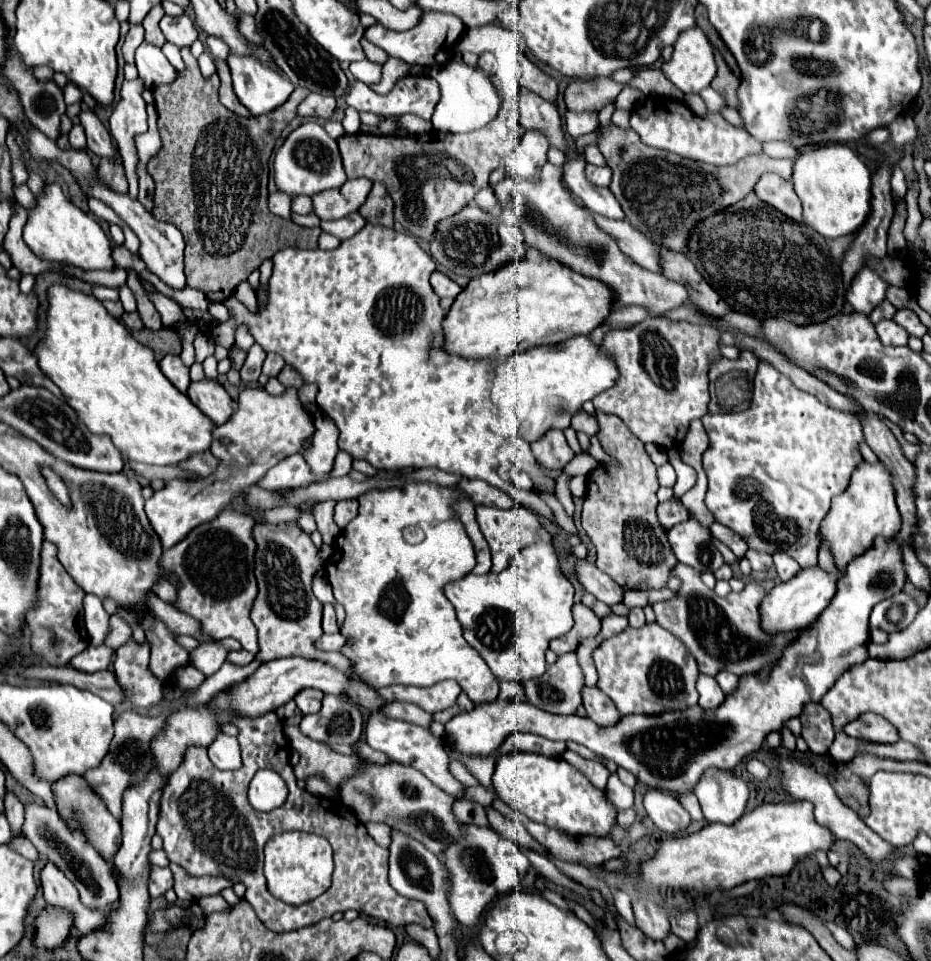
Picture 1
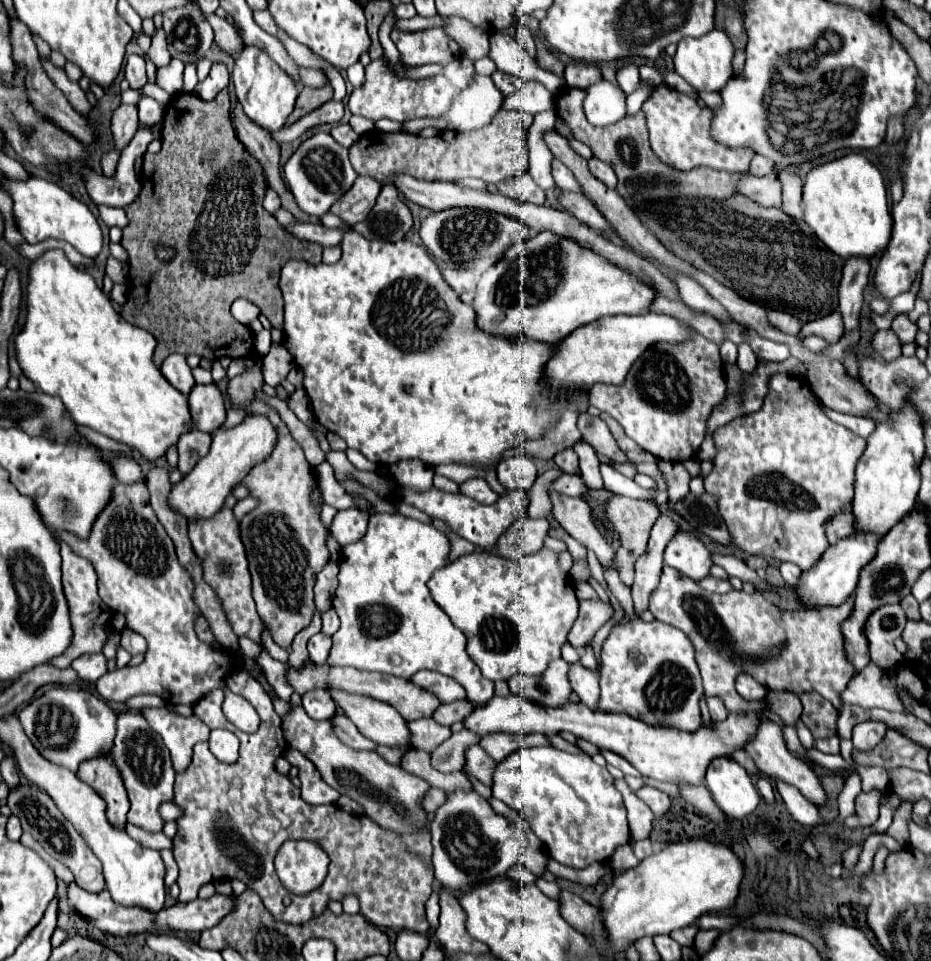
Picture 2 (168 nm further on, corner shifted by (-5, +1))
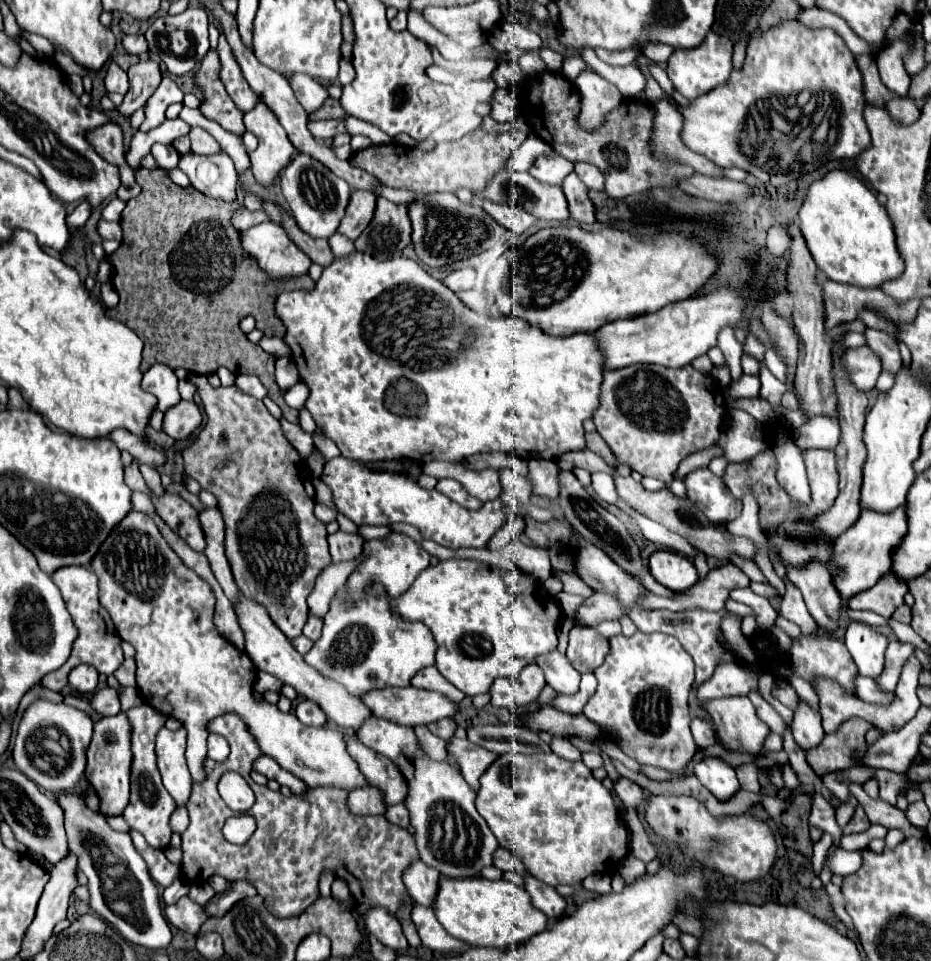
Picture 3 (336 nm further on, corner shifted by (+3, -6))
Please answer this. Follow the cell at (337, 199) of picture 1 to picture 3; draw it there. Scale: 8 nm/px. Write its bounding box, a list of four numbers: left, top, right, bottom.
[338,191,376,239]

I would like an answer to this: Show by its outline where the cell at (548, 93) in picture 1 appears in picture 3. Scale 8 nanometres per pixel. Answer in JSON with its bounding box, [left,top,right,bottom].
[540,48,563,72]

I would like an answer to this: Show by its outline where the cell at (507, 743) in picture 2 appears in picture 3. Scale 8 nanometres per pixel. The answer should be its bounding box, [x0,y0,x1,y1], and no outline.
[448,737,498,791]

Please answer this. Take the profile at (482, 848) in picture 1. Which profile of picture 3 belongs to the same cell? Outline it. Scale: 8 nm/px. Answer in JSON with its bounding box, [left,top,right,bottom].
[356,717,500,879]

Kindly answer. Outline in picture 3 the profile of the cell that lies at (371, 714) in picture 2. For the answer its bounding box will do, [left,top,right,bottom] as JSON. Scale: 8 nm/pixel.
[236,595,372,731]

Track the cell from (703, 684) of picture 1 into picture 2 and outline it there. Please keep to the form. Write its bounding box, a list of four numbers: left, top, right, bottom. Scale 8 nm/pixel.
[706,698,728,722]

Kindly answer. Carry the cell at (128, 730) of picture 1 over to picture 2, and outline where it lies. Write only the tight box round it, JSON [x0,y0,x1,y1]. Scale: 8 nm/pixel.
[114,714,174,832]

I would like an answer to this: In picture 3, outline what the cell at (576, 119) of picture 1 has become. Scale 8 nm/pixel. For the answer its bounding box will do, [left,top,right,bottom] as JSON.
[574,73,622,131]

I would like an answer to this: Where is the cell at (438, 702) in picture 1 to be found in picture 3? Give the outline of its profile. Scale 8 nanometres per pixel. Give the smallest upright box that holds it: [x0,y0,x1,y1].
[410,667,464,705]

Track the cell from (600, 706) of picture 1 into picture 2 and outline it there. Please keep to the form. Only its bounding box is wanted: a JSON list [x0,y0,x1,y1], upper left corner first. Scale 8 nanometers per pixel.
[568,662,600,708]

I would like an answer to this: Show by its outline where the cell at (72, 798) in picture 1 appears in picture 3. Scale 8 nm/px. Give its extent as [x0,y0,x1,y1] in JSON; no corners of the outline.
[86,713,132,817]

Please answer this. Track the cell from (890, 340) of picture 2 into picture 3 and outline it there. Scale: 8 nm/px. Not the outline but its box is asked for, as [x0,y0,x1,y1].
[844,345,882,391]

